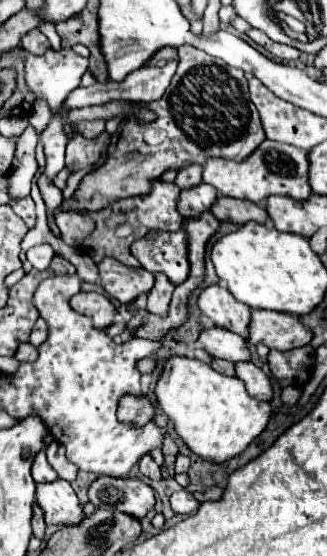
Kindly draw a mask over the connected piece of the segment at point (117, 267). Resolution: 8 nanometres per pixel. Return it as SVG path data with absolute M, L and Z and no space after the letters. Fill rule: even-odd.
M104 258L100 264L100 286L120 304L134 302L140 294L148 294L154 286L154 276L144 268L128 268L114 258Z

